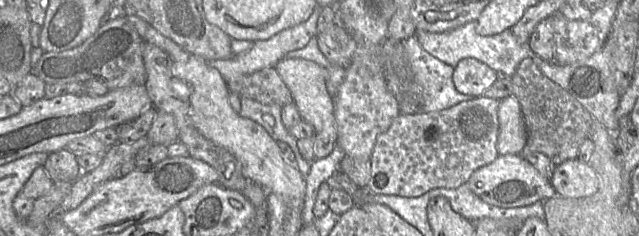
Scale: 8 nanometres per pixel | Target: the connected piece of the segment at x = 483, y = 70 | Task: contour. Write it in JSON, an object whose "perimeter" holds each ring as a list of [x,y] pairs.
{"perimeter":[[[464,58],[454,67],[452,80],[458,92],[474,98],[482,96],[499,77],[485,63],[475,58]]]}

